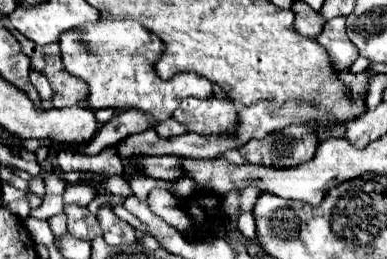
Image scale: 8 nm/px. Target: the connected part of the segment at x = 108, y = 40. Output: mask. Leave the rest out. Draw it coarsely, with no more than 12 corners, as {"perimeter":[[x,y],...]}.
{"perimeter":[[137,21],[61,35],[91,109],[135,107],[155,123],[211,81],[155,73],[165,45]]}

